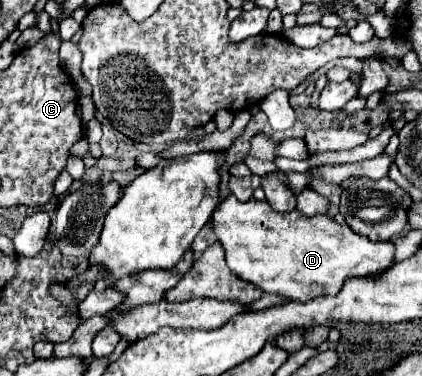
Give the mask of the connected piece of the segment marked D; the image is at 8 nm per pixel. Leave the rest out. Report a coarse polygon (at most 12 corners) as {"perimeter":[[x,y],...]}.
{"perimeter":[[234,194],[212,226],[236,276],[308,302],[394,264],[326,214]]}

